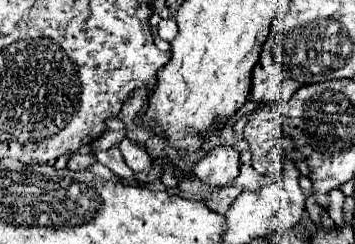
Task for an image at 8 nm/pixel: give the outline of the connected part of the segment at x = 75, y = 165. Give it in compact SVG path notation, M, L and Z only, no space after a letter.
M90 153L90 155L74 155L70 161L68 161L68 167L72 171L80 171L80 169L88 169L90 165L96 163L96 157Z

